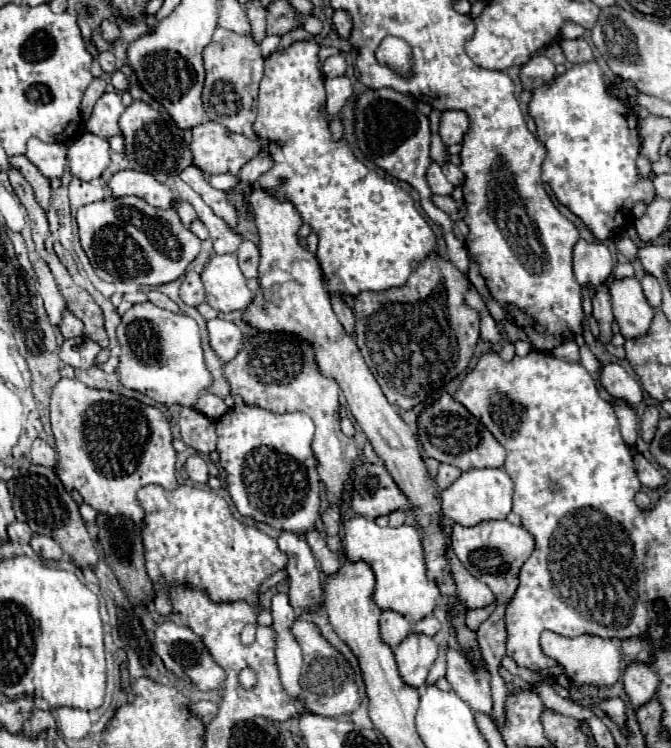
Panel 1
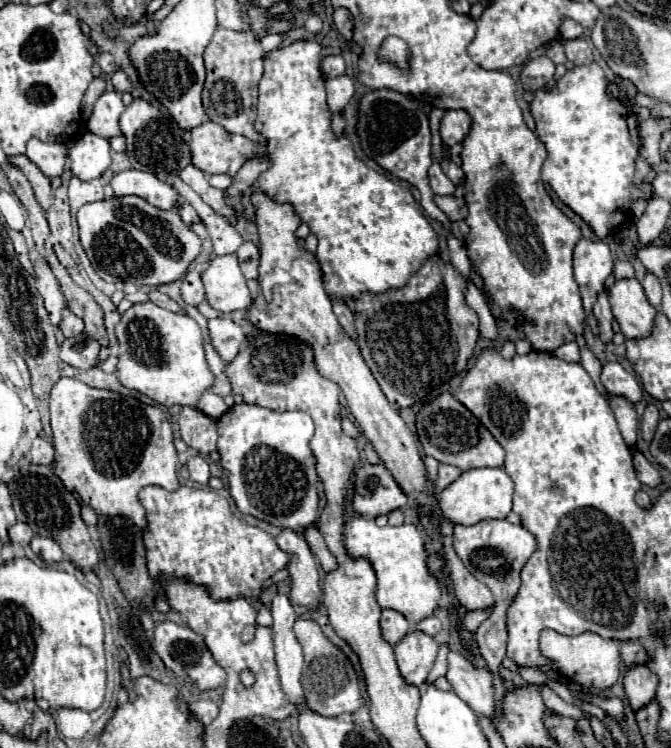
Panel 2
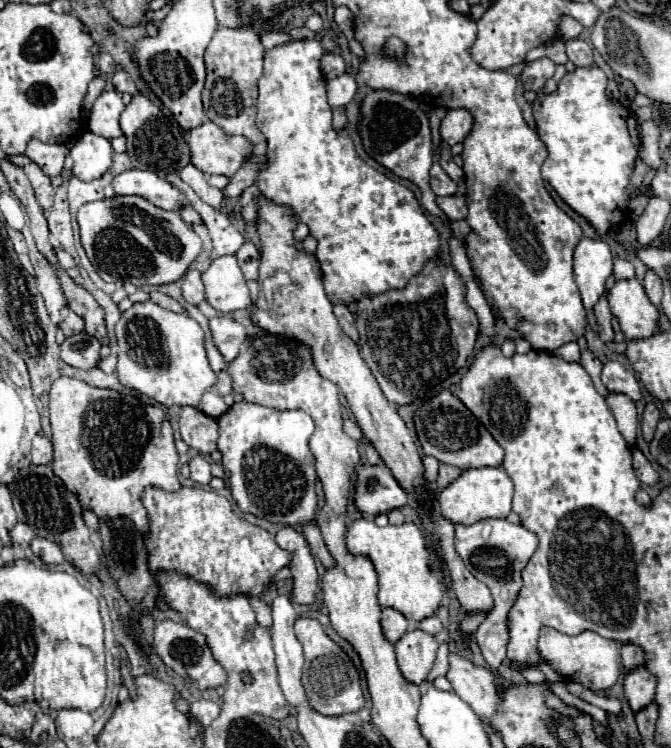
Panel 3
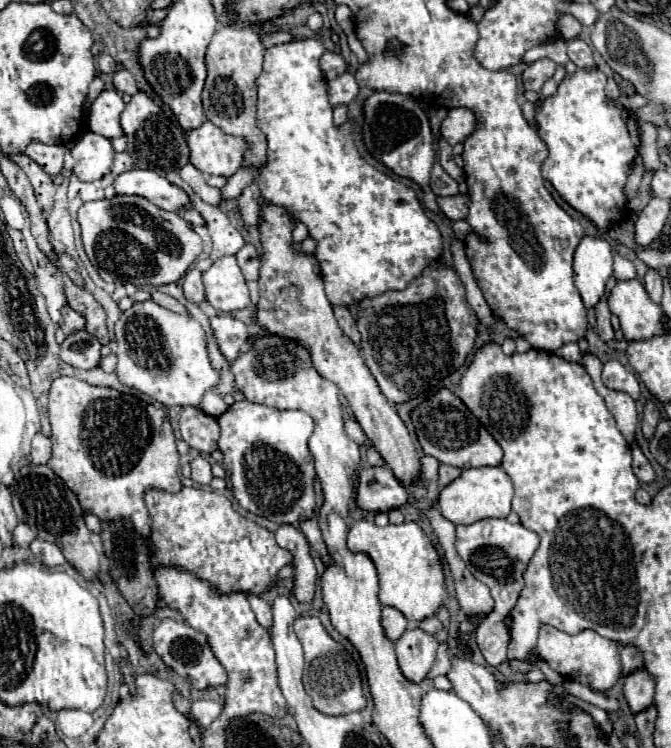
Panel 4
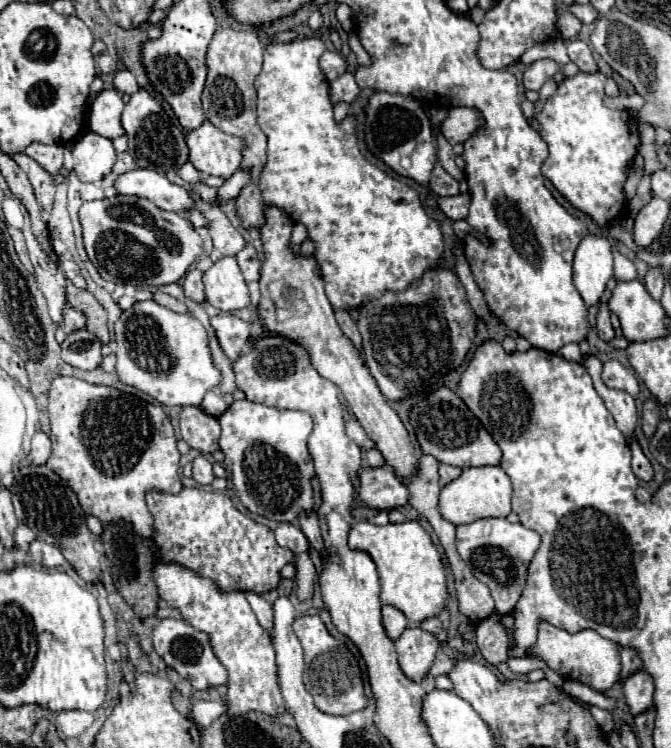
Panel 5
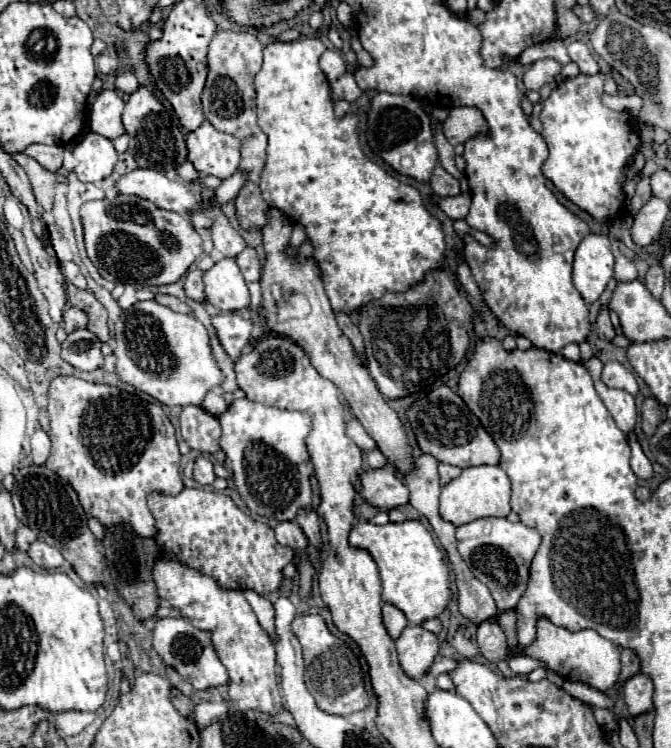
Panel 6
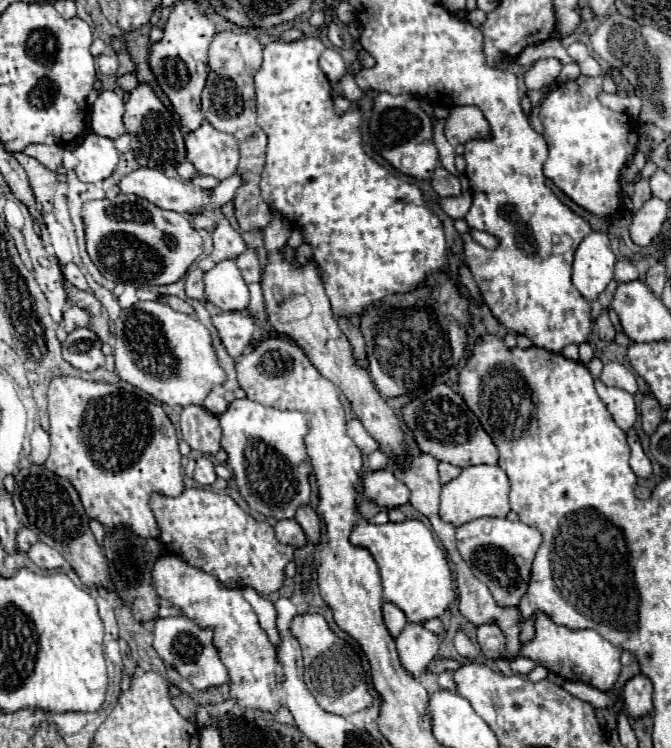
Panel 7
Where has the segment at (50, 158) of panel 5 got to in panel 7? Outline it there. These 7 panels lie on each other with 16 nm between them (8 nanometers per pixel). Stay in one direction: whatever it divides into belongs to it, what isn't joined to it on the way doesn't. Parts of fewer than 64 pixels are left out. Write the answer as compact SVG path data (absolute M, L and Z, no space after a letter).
M30 144L24 148L24 154L36 158L40 164L44 164L48 170L56 172L62 166L62 146L46 146L46 144Z

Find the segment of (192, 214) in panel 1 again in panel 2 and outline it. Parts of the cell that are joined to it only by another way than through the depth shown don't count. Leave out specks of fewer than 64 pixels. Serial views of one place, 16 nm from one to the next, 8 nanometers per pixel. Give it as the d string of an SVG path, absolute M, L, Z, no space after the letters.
M180 202L180 204L178 204L178 214L180 214L180 218L182 218L182 222L184 222L186 226L198 220L196 210L194 210L194 208L192 208L188 202Z

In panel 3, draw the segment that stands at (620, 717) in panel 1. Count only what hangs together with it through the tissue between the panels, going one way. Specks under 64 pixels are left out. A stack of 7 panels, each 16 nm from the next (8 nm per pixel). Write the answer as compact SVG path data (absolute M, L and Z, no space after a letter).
M566 682L566 688L568 688L572 694L580 696L582 700L586 700L586 702L590 702L590 704L596 704L598 708L606 710L610 716L620 716L620 714L622 714L622 702L620 702L618 698L606 698L606 696L598 696L598 694L590 692L588 688L580 686L578 682Z

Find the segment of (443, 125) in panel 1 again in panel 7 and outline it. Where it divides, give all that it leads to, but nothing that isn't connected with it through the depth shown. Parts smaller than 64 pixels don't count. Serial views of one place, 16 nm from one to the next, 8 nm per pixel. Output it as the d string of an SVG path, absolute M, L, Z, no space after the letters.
M456 106L450 110L446 124L444 124L444 134L452 146L456 144L466 144L468 140L488 136L488 122L480 108L476 106Z

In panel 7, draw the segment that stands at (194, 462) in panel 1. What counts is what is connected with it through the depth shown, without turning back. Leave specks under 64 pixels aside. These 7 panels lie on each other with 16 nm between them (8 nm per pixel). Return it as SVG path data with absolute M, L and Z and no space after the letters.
M200 456L200 458L196 460L194 480L196 480L198 484L202 484L202 486L210 486L210 484L216 480L216 474L214 474L214 464L212 464L208 458Z

